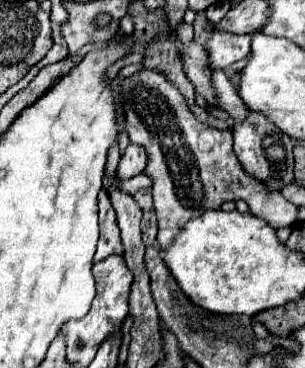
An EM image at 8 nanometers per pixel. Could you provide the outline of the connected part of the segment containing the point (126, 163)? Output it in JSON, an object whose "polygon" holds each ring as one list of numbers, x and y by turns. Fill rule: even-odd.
{"polygon":[[128,145,126,153,120,157,120,163,118,163,118,171,116,171,116,177,118,181,126,181,134,175,140,175,146,167,146,153,142,147,138,145]]}

